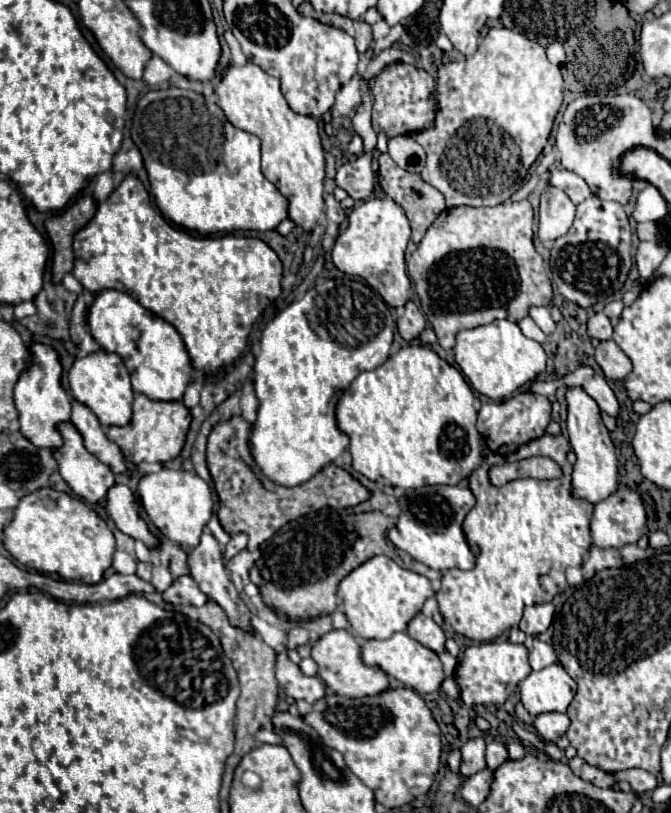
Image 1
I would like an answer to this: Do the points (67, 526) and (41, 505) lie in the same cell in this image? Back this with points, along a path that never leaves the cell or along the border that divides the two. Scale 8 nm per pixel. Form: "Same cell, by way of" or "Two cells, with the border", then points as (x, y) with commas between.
Same cell, by way of (52, 519)

